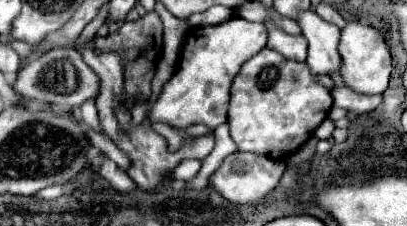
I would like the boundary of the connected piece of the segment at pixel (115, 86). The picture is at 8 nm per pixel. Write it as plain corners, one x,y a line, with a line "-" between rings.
93,43
85,45
83,49
83,57
85,63
97,73
99,77
99,95
97,95
97,111
99,111
99,119
101,125
105,129
105,133
115,141
115,145
119,149
123,149
129,157
133,157
133,165
127,171
129,177
137,183
139,189
143,191
153,191
177,165
179,161
183,161
185,157
195,157
195,159
205,159
213,147
215,147
215,135
203,135
197,137
191,145
185,145
179,153
169,153
167,151
167,141
163,141
161,135
157,135
147,123
141,123
137,127
129,125
131,115
121,107
121,89
123,89
123,65
119,63
119,55
117,53
99,53
93,49

